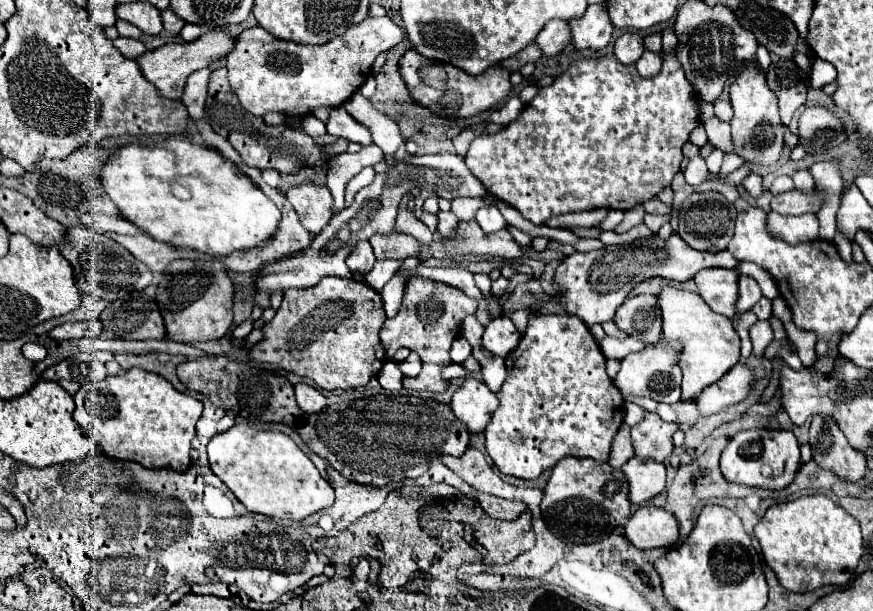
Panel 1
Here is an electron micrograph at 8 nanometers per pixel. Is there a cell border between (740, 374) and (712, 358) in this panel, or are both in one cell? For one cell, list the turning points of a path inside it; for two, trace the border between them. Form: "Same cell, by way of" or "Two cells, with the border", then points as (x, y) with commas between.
Two cells, with the border (695, 402), (706, 388), (709, 388), (712, 384), (717, 384), (717, 381), (720, 381), (740, 362)

